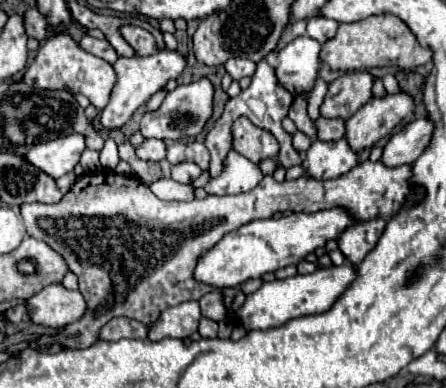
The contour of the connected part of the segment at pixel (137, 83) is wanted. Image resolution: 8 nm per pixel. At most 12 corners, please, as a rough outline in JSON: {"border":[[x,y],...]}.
{"border":[[178,50],[122,56],[100,124],[122,128],[186,68]]}

